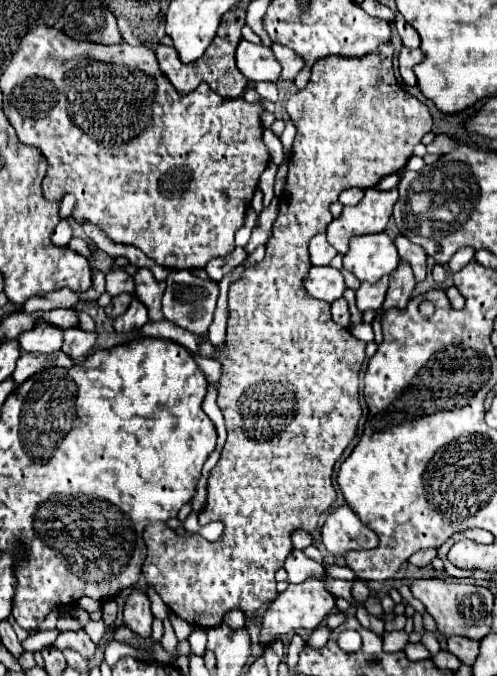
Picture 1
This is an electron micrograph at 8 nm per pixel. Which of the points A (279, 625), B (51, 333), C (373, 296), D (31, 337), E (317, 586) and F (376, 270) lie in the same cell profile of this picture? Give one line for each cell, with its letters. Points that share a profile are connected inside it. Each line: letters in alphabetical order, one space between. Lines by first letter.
A E
B D
C
F

